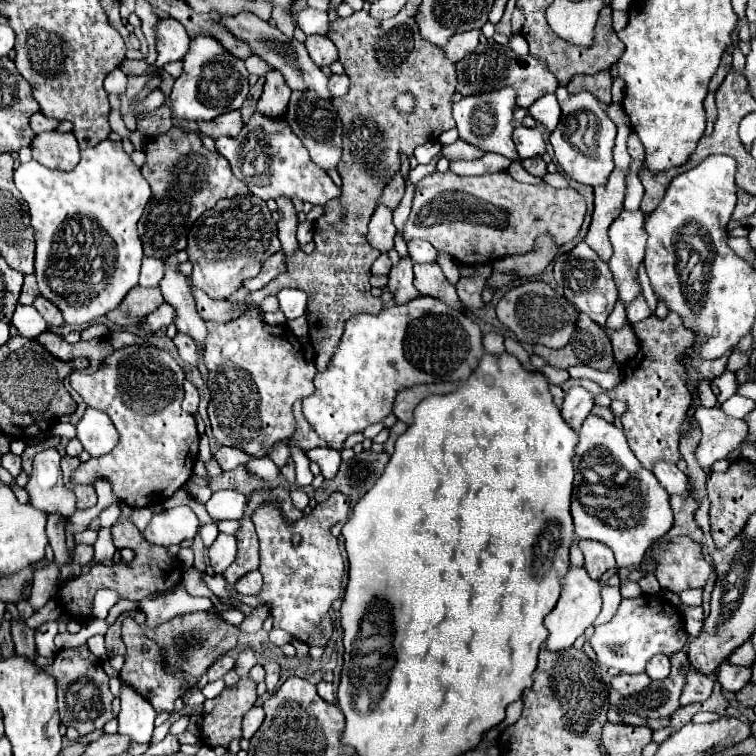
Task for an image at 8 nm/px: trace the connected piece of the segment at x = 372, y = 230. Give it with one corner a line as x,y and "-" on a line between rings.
379,204
369,222
369,234
367,234
369,244
379,252
389,252
393,248
395,232
397,230
393,226
393,212
383,204

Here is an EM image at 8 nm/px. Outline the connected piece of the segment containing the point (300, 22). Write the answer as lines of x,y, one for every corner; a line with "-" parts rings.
309,6
295,14
295,24
307,36
311,36
311,34
327,36
329,34
329,18
327,18
327,12
321,12
321,10
315,10
315,8
309,8

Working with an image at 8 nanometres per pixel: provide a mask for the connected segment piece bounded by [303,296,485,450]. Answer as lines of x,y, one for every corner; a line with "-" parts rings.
417,296
407,304
383,308
377,316
357,314
345,324
345,332
331,366
325,372
317,372
315,392
303,400
303,414
313,430
329,442
329,448
341,450
349,434
361,432
369,424
381,422
387,414
391,414
393,400
399,390
437,380
467,380
483,354
485,350
481,344
479,326
465,312
453,310
431,296

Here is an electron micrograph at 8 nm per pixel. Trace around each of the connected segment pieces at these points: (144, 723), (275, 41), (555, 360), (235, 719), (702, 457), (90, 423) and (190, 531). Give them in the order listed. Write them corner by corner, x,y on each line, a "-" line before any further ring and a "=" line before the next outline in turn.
121,682
121,712
119,732
127,734
133,742
149,742
153,736
153,720
157,712
151,702
137,694
129,684
=
241,12
235,18
221,18
217,14
211,14
211,18
221,22
223,26
227,26
227,30
231,34
235,34
237,38
245,40
251,46
253,54
261,56
271,66
275,66
283,74
283,78
287,80
287,86
291,90
315,90
321,98
329,98
327,76
315,66
315,62
309,58
309,54
301,42
297,42
295,38
287,38
279,28
271,26
269,22
261,22
255,14
249,14
249,12
=
579,312
577,318
577,330
573,332
573,338
567,346
561,350
549,350
545,346
533,346
533,354
545,358
549,366
555,368
569,368
569,366
591,366
595,370
609,370
615,362
611,340
607,332
597,326
587,314
=
253,650
239,652
237,664
235,664
235,672
243,674
239,678
239,682
235,686
231,686
231,688
225,688
217,698
205,700
205,704
203,704
203,728
201,728
201,742
203,744
227,748
233,738
241,738
241,720
243,720
243,714
247,710
251,710
253,704
255,704
255,700
257,700
255,682
249,678
249,670
255,664
257,664
257,656
255,656
=
699,398
693,404
697,406
695,420
701,428
701,440
695,456
699,466
709,470
713,462
727,458
729,450
741,444
747,436
747,422
729,418
721,408
703,408
=
87,408
77,424
77,438
91,456
99,458
115,448
119,434
107,414
=
177,506
159,514
153,514
143,536
149,544
171,546
181,540
193,540
199,528
199,520
189,506

